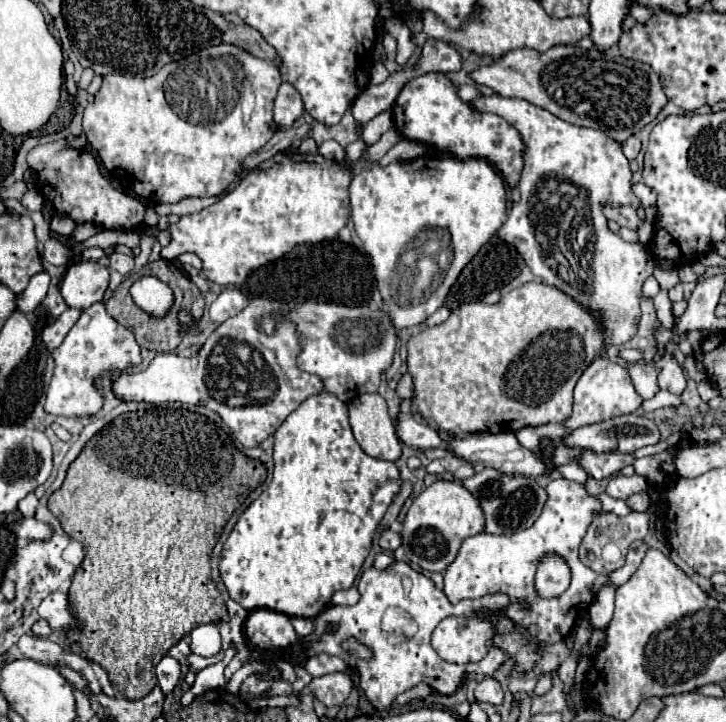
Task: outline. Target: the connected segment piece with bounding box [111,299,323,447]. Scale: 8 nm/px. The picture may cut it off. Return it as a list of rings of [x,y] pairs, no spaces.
[[[253,299],[237,317],[219,325],[193,359],[173,353],[157,355],[145,371],[121,373],[113,379],[111,391],[123,403],[179,401],[189,405],[205,405],[219,413],[231,427],[243,447],[255,447],[277,431],[277,427],[293,413],[307,397],[323,391],[321,379],[299,371],[295,357],[299,353],[299,337],[295,325],[283,321],[273,337],[257,331],[257,317],[281,309],[277,301]]]

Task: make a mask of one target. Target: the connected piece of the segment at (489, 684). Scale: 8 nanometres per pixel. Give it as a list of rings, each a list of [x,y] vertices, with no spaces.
[[[485,677],[477,687],[475,687],[475,699],[479,703],[489,703],[489,705],[501,705],[503,703],[503,689],[497,679]]]

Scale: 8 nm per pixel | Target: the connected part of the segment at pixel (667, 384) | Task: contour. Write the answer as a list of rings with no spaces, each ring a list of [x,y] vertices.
[[[657,345],[657,351],[659,351],[659,359],[655,359],[655,367],[659,369],[659,375],[657,375],[659,389],[681,395],[687,387],[687,377],[683,367],[675,359],[675,355],[669,353],[665,347]]]

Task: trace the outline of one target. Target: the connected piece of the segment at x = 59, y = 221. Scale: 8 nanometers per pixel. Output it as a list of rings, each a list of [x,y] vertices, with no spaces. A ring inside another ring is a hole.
[[[55,215],[53,221],[51,221],[51,231],[55,231],[57,235],[69,237],[75,231],[75,223],[65,215]]]

